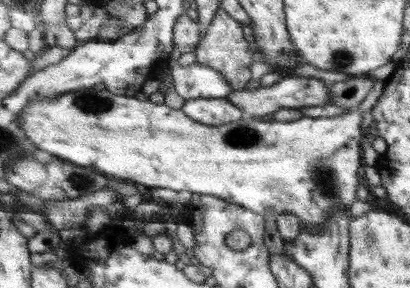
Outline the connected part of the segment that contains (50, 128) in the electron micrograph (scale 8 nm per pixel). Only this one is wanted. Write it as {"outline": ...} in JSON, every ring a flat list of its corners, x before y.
{"outline":[[93,86,65,92,59,97,31,101,19,114,19,125,27,133,27,139,41,151,108,177,127,179,147,188,165,187,176,192,186,190,192,194,219,197,267,217,276,218,283,212,291,212,299,217,301,227,315,230,331,212,347,210,355,202,361,167,361,116,359,107,355,106,334,117,303,116,287,122,268,118,239,119,212,126,195,121,182,110,170,108,165,103,151,103,149,99,139,101,135,96,105,91,104,87,103,91,97,91]]}

